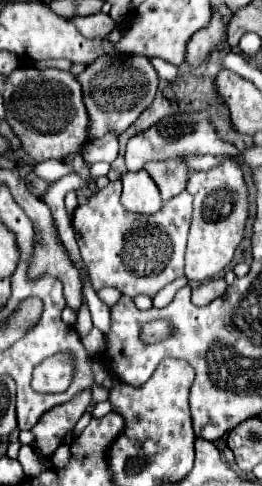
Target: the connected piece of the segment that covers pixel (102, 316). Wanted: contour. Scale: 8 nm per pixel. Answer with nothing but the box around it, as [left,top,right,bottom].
[79,272,111,336]

